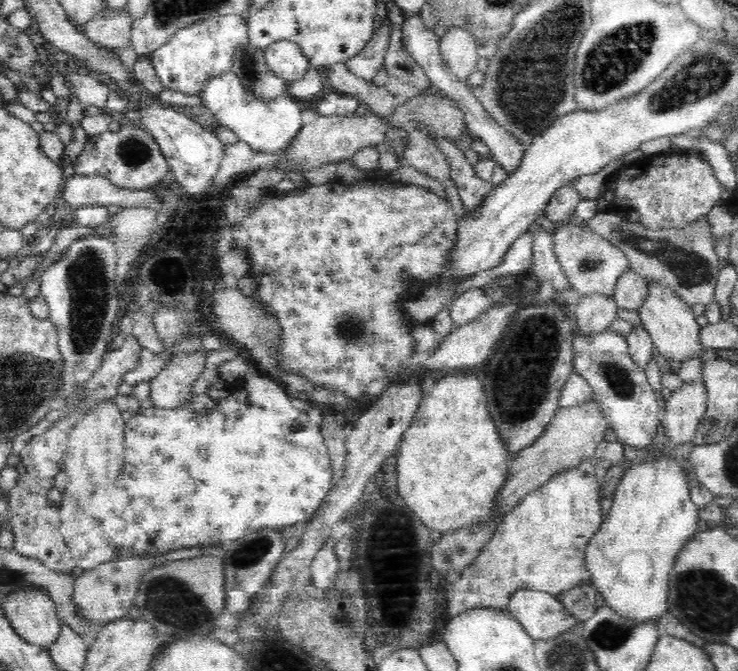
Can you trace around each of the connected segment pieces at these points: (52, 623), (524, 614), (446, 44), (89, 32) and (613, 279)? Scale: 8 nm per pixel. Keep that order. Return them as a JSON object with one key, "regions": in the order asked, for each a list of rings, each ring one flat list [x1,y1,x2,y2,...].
{"regions":[[[18,588,1,603,13,629,28,644,49,647,58,640,61,620,43,588]],[[520,589,510,598,507,611,535,641,550,640,580,622,566,611,560,599,548,592]],[[454,27,440,39,440,52,450,71,465,83,472,72,478,71,476,37,463,28]],[[124,7,117,11,106,9,105,11,102,10,98,12,98,14,96,14,92,20,88,20,80,30,81,32,84,32,84,35,86,35,94,44,115,50,123,66,132,71,139,56,139,54,131,47,132,26,132,17,128,15,127,7]],[[576,219,565,222,564,226,556,230,553,235,556,244,556,259,571,283,574,296,606,295,613,297,618,278,626,270,631,270,626,253]]]}

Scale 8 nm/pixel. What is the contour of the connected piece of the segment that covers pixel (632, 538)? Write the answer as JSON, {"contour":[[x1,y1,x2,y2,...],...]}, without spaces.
{"contour":[[660,457,657,461,650,461,648,463,632,464,630,468,625,468,624,476,618,483,616,492,612,501,608,503,609,515,602,520,598,532,592,536,592,538,586,544,586,566,591,572,592,582,604,598,605,604,607,604,616,614,624,616,626,620,633,620,633,622,653,622,658,623,660,616,669,610,667,598,670,586,670,574,673,572,673,567,678,556,678,553,682,551,682,547,696,534,696,526,698,526,699,508,693,503,690,494,689,480,687,479,685,470,678,466,676,461,672,457]]}

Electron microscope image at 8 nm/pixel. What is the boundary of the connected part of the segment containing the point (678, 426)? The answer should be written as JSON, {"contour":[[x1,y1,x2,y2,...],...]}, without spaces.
{"contour":[[702,378,698,383,683,384,676,392,672,392,661,411,661,428,672,447,693,443,701,418,706,412,706,401,707,390]]}

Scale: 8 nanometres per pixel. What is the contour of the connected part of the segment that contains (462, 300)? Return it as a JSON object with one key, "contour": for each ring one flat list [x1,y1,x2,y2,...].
{"contour":[[482,287,467,289,454,301,449,309,453,326,457,327,467,323,472,323,493,308,494,301,492,292,484,292]]}

